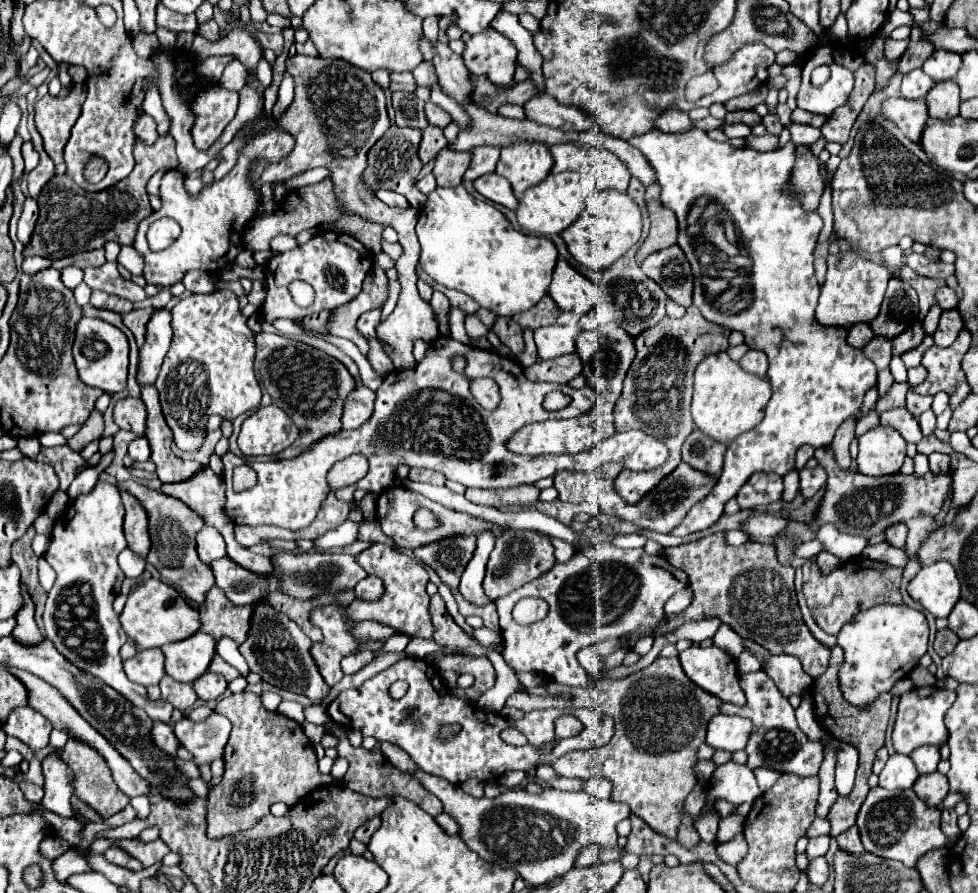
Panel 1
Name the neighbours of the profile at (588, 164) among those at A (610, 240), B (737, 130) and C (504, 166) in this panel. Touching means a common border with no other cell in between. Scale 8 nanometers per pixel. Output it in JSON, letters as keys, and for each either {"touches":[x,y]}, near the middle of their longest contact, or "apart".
{"A":{"touches":[596,183]},"B":"apart","C":{"touches":[551,153]}}

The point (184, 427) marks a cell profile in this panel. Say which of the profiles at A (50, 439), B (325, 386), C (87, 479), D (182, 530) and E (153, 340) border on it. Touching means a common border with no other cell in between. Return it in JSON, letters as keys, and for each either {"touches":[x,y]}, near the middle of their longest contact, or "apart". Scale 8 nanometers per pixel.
{"A":"apart","B":{"touches":[254,370]},"C":"apart","D":"apart","E":{"touches":[168,348]}}

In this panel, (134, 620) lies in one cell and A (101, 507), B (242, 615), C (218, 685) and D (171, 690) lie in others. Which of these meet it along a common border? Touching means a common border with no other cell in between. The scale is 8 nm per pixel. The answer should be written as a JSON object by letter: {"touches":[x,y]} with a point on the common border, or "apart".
{"A":{"touches":[122,626]},"B":{"touches":[199,617]},"C":"apart","D":"apart"}

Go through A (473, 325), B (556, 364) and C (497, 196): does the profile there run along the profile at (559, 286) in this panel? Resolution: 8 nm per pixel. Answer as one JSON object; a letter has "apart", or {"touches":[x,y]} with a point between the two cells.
{"A":"apart","B":"apart","C":"apart"}

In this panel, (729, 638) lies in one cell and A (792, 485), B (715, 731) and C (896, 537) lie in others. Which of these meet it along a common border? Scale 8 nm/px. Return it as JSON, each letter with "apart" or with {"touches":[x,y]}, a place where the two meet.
{"A":"apart","B":"apart","C":"apart"}

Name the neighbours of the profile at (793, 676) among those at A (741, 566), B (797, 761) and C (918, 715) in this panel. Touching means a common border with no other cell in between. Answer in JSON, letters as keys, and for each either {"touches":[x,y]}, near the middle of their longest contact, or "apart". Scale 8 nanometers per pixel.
{"A":{"touches":[799,662]},"B":{"touches":[774,684]},"C":"apart"}

